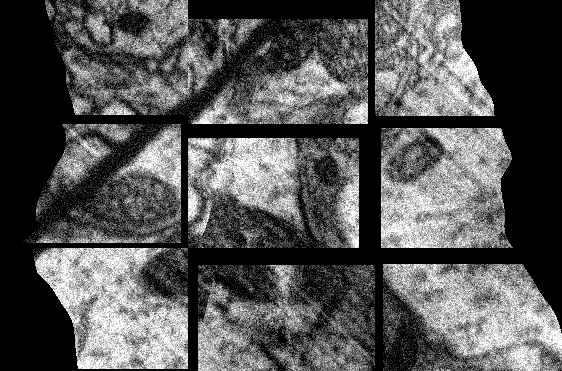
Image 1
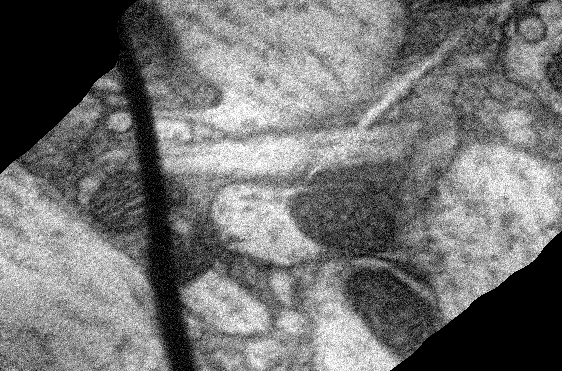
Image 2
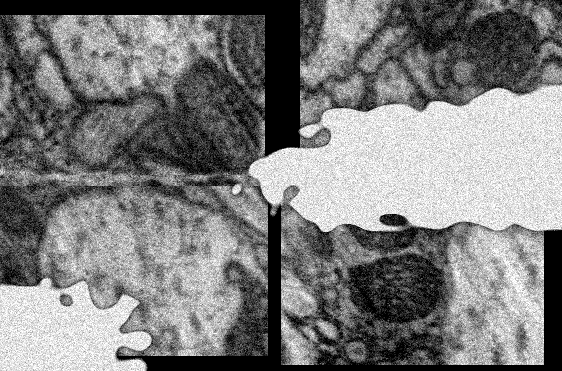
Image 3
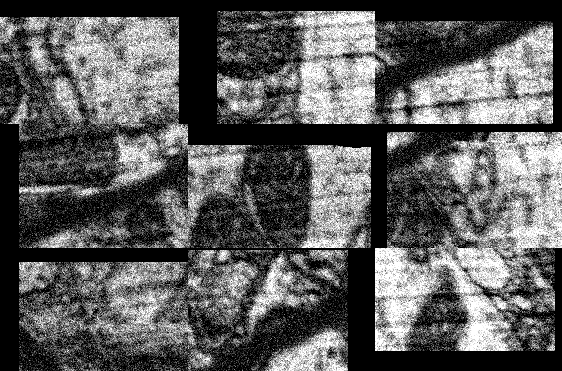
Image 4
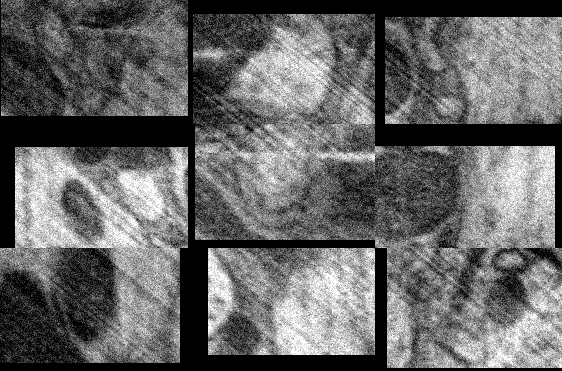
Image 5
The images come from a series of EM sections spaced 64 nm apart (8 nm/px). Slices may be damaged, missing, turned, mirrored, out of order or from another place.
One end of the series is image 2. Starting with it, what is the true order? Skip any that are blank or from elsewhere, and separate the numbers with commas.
2, 3, 4, 5, 1

